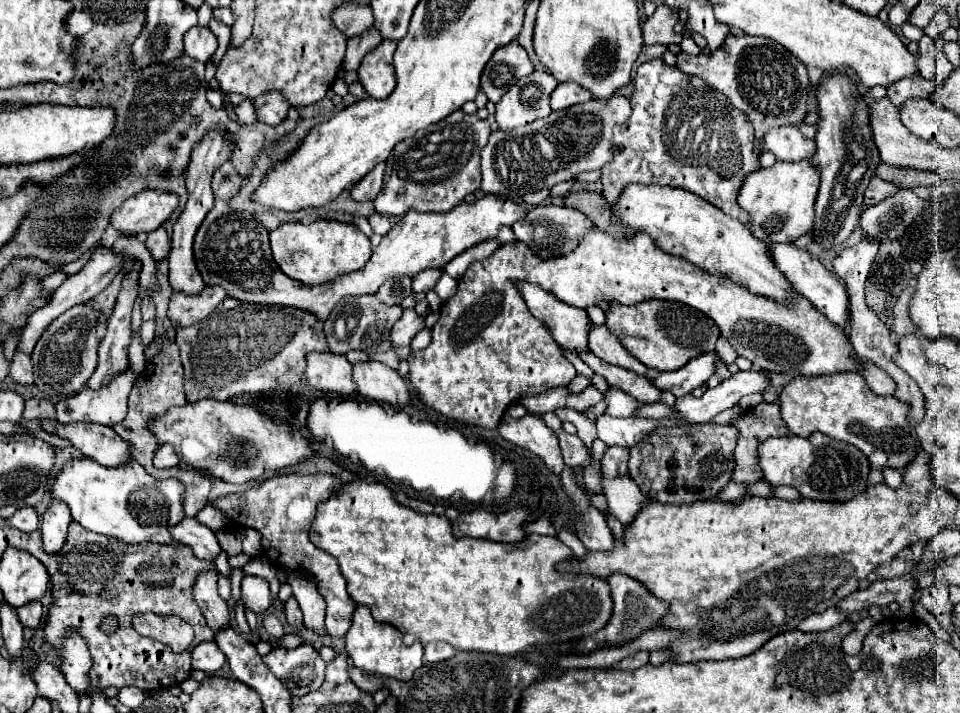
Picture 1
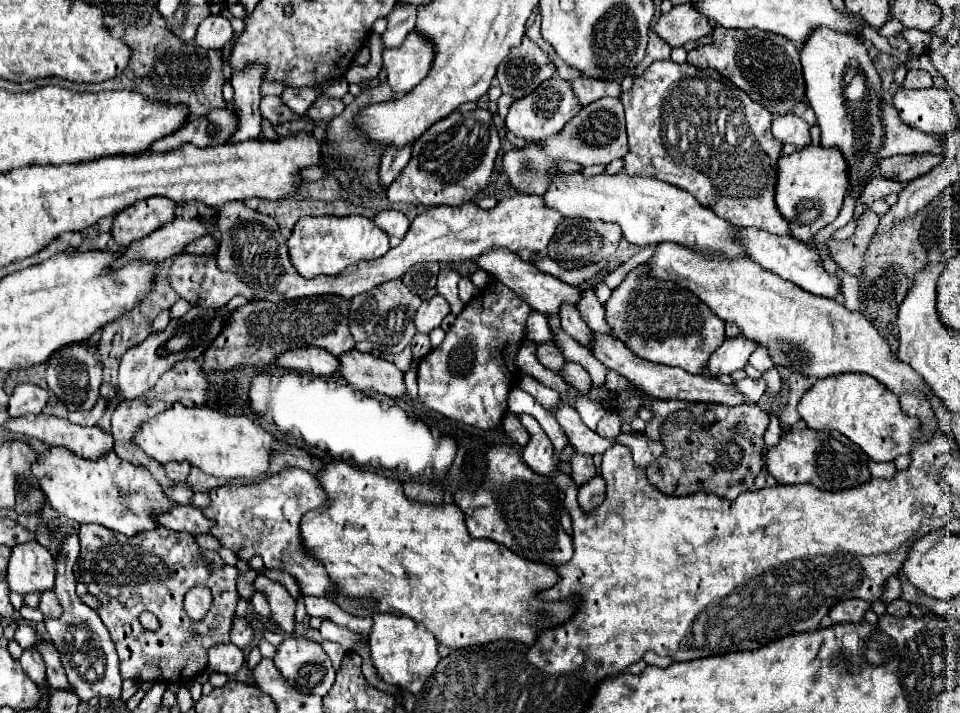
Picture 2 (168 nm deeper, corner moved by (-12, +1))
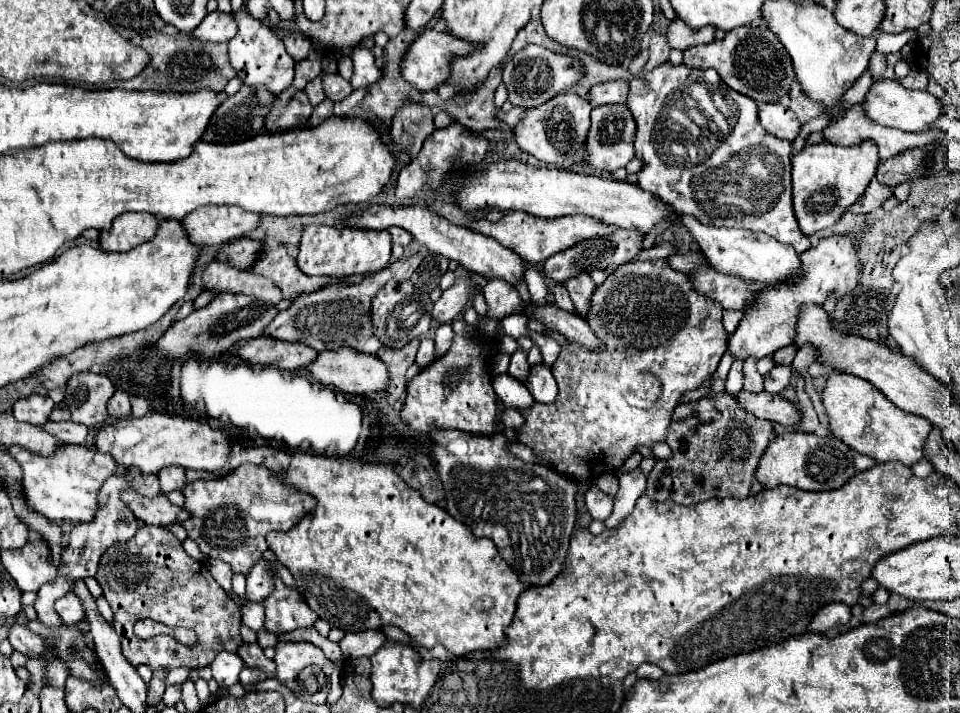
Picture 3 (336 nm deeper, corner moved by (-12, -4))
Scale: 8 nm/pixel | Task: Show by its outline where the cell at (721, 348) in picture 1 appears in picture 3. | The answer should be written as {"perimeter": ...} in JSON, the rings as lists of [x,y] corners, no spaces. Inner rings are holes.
{"perimeter":[[[724,311],[724,329],[732,335],[732,331],[736,331],[742,317],[744,317],[742,311]]]}

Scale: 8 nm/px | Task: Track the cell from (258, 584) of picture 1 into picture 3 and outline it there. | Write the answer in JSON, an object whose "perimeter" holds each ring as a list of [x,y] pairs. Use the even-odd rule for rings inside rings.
{"perimeter":[[[278,577],[274,579],[274,591],[262,603],[266,609],[266,629],[272,633],[286,633],[314,625],[318,617],[312,613],[302,595],[286,587]]]}

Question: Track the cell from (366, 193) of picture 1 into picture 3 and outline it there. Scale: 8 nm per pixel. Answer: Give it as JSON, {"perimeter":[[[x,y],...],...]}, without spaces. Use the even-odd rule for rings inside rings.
{"perimeter":[[[406,105],[394,117],[390,137],[392,141],[408,153],[408,159],[414,159],[426,137],[434,131],[434,115],[428,107],[422,105]]]}

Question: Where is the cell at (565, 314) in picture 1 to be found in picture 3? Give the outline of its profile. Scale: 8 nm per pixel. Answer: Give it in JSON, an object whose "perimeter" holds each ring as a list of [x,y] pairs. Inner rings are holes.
{"perimeter":[[[372,205],[372,207],[366,207],[366,209],[358,209],[348,219],[348,225],[352,225],[352,227],[366,227],[366,229],[388,229],[388,227],[396,225],[396,227],[402,227],[408,233],[412,233],[412,237],[420,245],[428,247],[430,251],[458,261],[468,273],[476,273],[476,275],[482,275],[486,279],[496,279],[498,277],[498,279],[504,279],[506,283],[510,283],[512,287],[516,287],[524,279],[524,271],[526,271],[524,261],[512,249],[500,245],[492,237],[484,237],[484,235],[480,235],[476,231],[470,231],[466,227],[452,225],[444,217],[424,209],[420,205],[410,205],[410,207]]]}

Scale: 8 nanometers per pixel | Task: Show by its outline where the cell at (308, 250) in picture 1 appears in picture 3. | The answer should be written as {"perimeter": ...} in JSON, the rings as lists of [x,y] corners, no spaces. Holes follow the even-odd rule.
{"perimeter":[[[306,225],[298,245],[300,253],[296,265],[304,275],[370,275],[384,269],[390,261],[392,241],[388,231],[372,231],[360,227],[328,227],[328,225]]]}

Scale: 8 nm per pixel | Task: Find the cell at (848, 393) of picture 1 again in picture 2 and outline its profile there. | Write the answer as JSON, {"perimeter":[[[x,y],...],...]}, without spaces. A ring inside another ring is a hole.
{"perimeter":[[[836,374],[820,378],[800,400],[798,412],[808,428],[838,430],[858,444],[872,460],[892,462],[900,454],[910,454],[920,420],[908,416],[894,392],[868,374]]]}

